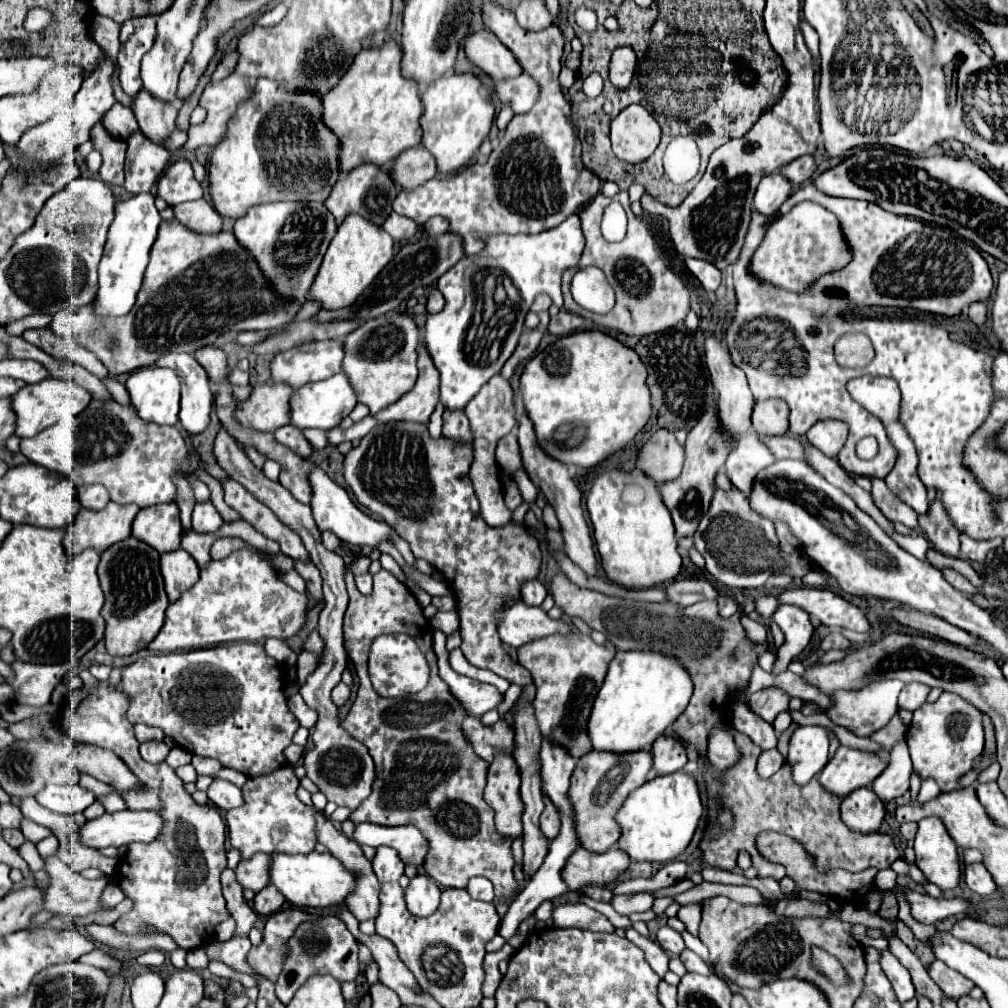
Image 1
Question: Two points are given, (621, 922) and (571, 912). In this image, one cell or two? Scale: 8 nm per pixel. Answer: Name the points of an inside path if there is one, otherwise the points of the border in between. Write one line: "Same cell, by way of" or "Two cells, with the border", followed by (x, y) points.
Two cells, with the border (579, 902), (585, 903), (586, 905), (588, 905), (588, 907), (591, 907), (592, 909), (595, 909), (596, 911), (603, 913), (617, 928)

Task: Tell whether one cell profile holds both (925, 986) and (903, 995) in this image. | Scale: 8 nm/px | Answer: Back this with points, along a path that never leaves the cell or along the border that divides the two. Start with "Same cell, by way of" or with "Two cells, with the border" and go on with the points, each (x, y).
Two cells, with the border (889, 950), (890, 953), (893, 953), (898, 958), (898, 960), (908, 968), (917, 995)

